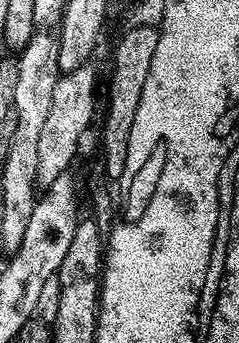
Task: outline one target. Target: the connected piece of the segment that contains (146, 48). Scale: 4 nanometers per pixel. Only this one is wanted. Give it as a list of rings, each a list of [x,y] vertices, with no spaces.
[[[132,24],[115,45],[115,58],[111,61],[111,86],[107,89],[107,118],[103,121],[103,155],[101,161],[111,179],[122,178],[125,159],[129,151],[129,131],[133,131],[133,119],[137,115],[137,103],[141,103],[141,91],[153,63],[153,51],[157,51],[158,28]]]

